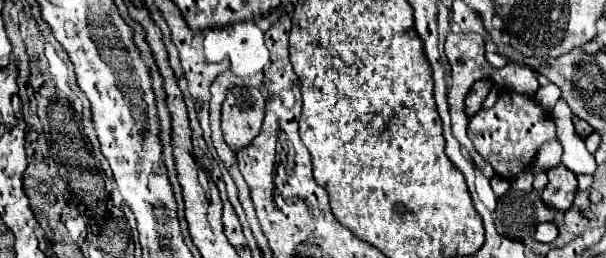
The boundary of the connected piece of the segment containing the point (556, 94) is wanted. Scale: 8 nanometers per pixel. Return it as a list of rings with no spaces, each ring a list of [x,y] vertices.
[[[546,85],[546,87],[540,87],[536,93],[534,93],[534,99],[538,101],[538,105],[546,111],[552,111],[556,101],[560,99],[560,89],[556,85]]]

